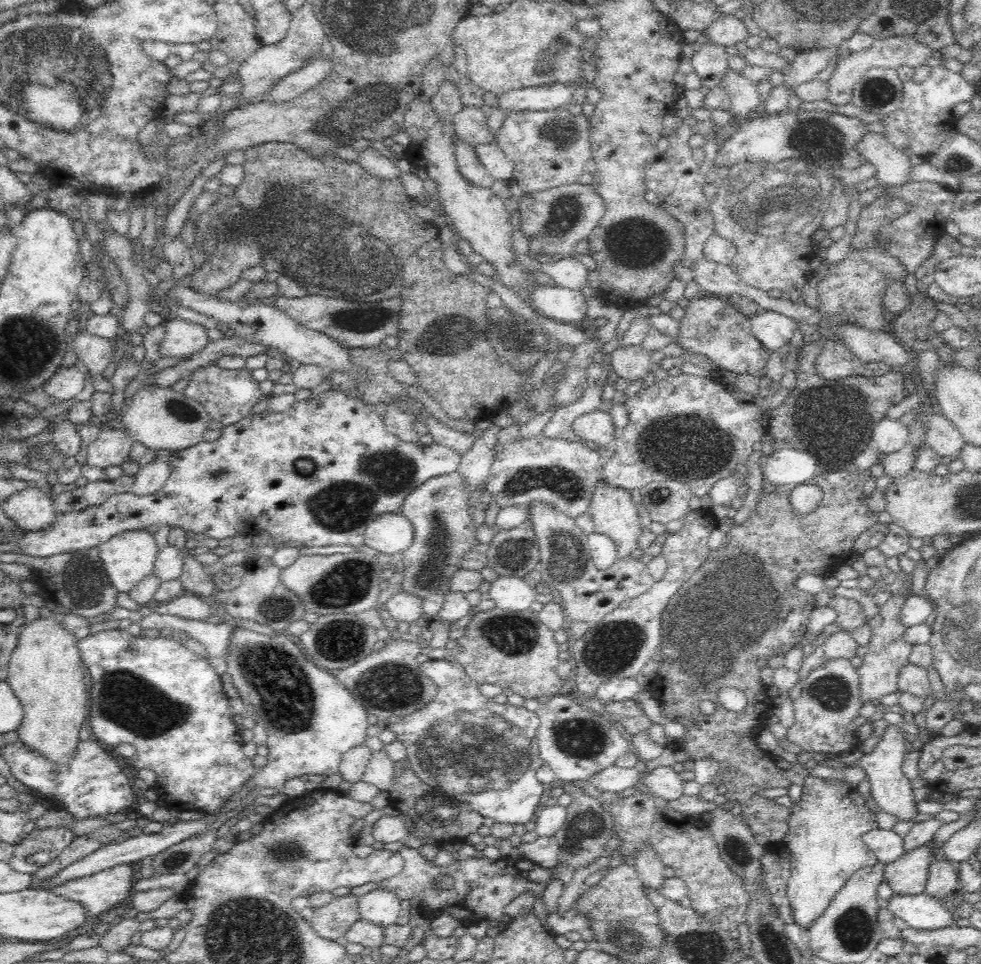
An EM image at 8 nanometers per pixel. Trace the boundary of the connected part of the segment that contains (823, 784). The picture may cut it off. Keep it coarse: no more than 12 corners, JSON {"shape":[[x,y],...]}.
{"shape":[[803,776],[782,844],[808,929],[862,868],[878,829],[857,787]]}

